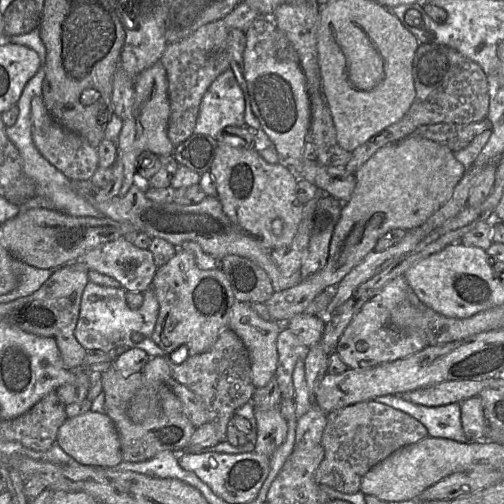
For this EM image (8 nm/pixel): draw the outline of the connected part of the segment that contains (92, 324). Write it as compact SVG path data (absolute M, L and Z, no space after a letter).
M89 281L81 297L79 316L74 330L74 336L86 350L102 350L111 352L114 348L138 348L145 351L149 357L165 356L166 353L153 341L152 334L159 314L159 303L152 289L144 292L143 304L138 309L130 309L126 303L126 291L122 288L106 287Z

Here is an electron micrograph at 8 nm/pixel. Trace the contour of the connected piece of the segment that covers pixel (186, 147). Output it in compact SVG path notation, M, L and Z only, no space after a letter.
M193 133L174 148L172 155L180 165L203 174L210 171L218 142L204 134Z

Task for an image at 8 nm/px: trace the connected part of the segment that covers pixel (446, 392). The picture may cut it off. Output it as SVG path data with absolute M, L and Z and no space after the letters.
M498 378L445 381L395 395L401 395L410 402L427 407L450 403L460 404L468 398L478 396L490 382L494 382L496 379Z

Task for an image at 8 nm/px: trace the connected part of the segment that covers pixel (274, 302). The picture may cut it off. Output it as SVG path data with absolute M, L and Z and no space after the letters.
M409 135L397 142L377 150L356 172L356 186L348 202L343 203L341 216L337 222L329 246L326 265L312 277L283 291L275 291L265 302L274 321L284 323L295 315L304 313L313 299L326 288L336 285L370 252L385 233L392 229L410 230L421 226L452 195L453 190L466 169L449 147L438 142Z

